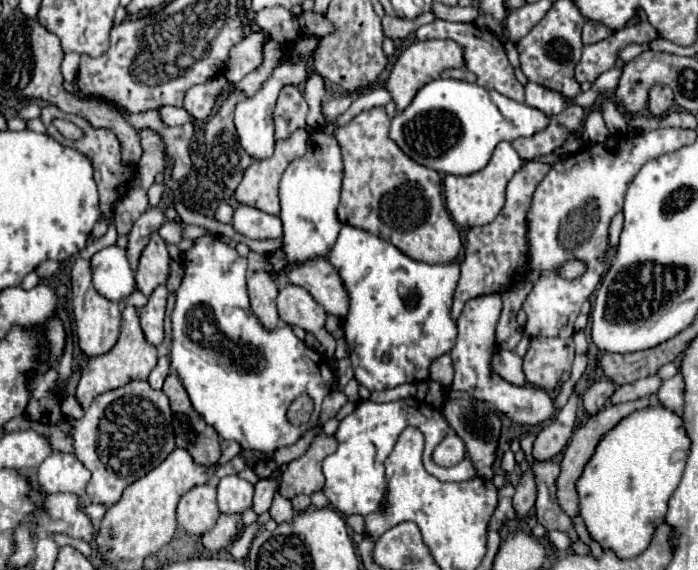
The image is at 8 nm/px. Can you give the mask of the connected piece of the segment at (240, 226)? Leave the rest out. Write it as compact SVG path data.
M238 206L234 212L232 226L236 232L256 240L282 238L282 220L278 216L266 214L252 206Z

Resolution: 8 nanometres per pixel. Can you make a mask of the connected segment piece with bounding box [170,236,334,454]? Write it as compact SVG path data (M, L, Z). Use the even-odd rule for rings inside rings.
M202 236L194 248L186 252L184 278L176 294L176 306L172 310L172 368L178 372L194 410L212 426L224 440L238 442L244 450L258 450L272 454L276 448L292 446L304 434L298 434L296 426L288 424L288 406L300 396L308 394L314 400L314 412L308 422L308 430L316 424L320 404L332 390L334 374L322 356L298 340L290 326L278 326L266 330L250 310L250 298L246 290L246 258L238 256L234 248L220 242L216 236Z

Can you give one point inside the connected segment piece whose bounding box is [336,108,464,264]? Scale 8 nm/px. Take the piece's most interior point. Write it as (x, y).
(384, 192)

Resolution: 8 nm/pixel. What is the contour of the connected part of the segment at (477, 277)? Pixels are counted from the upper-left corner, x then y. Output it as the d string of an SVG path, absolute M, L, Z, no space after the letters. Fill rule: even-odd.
M528 162L520 172L514 174L514 178L508 184L508 198L502 212L496 216L494 222L476 226L466 234L466 252L464 260L460 264L462 274L460 282L454 294L454 306L452 316L458 318L466 300L482 296L482 294L494 294L502 292L510 286L512 276L518 272L520 266L528 266L528 240L526 240L526 212L532 202L532 194L540 180L548 174L550 164L544 162ZM468 292L468 296L466 296Z

